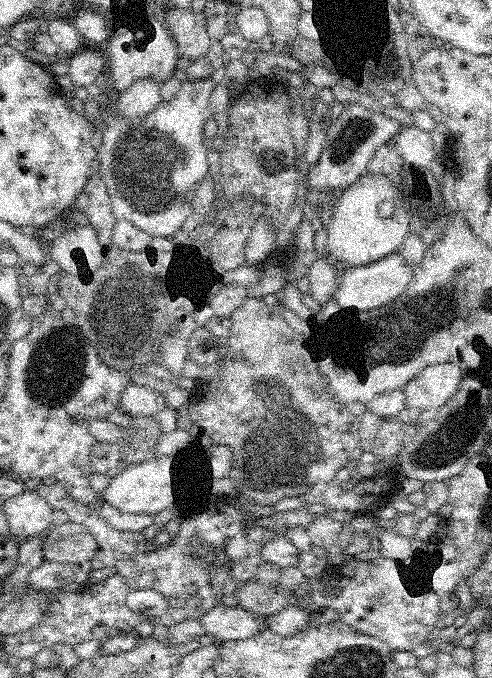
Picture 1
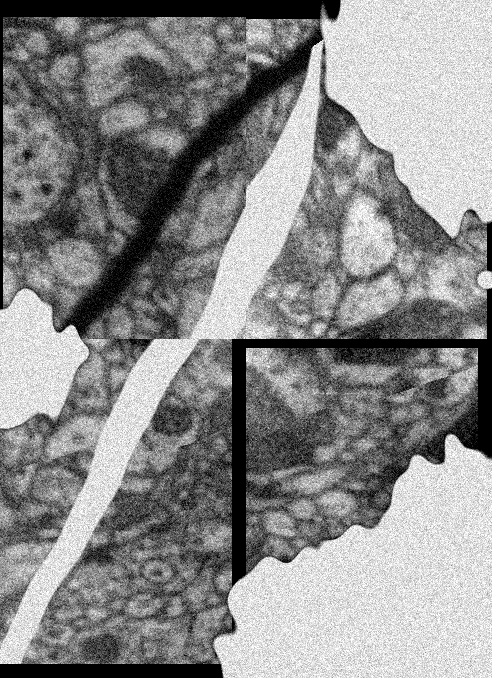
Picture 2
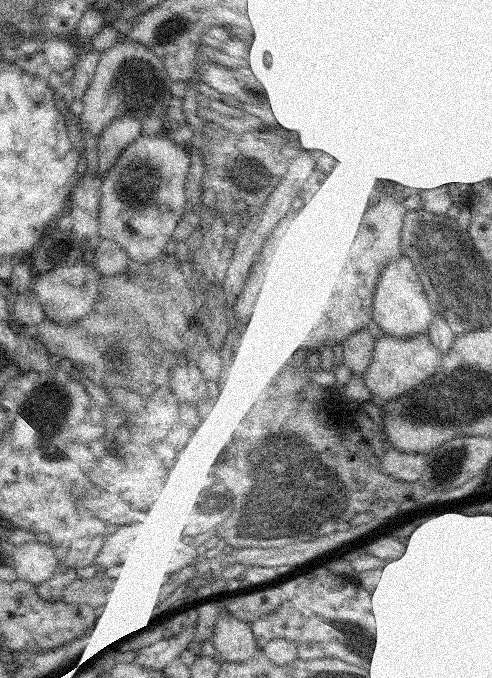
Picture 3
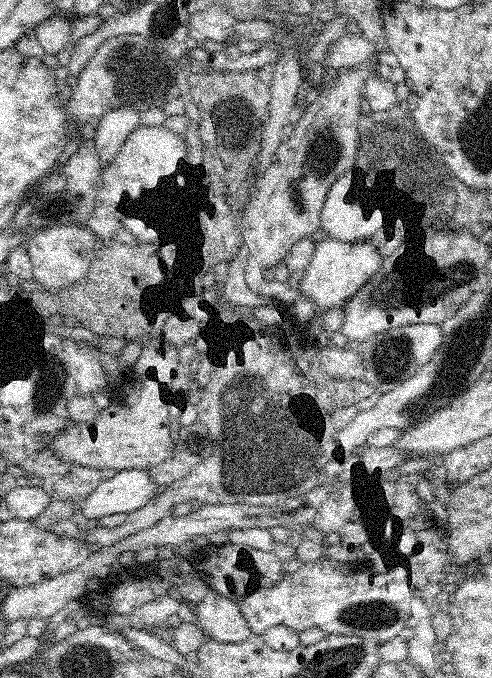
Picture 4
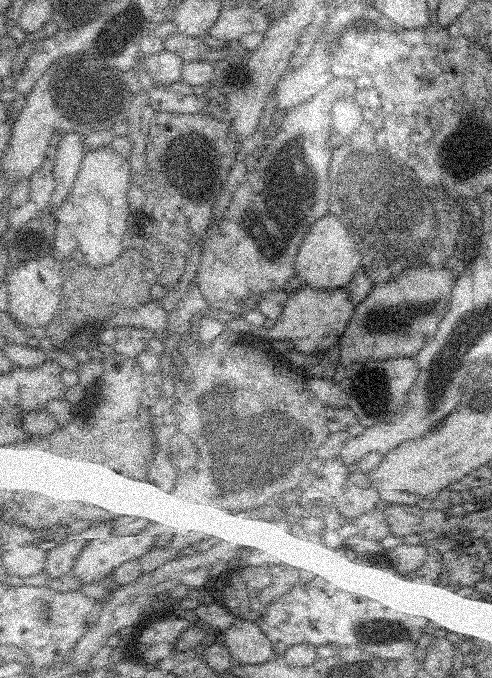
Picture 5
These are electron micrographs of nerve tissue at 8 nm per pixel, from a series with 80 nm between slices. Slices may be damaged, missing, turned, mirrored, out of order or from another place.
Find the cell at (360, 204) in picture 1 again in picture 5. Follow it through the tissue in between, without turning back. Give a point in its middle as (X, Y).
(328, 262)

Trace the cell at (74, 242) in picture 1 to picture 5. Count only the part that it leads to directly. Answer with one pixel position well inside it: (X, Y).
(35, 288)

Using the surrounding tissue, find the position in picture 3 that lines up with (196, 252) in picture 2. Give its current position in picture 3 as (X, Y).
(238, 291)

